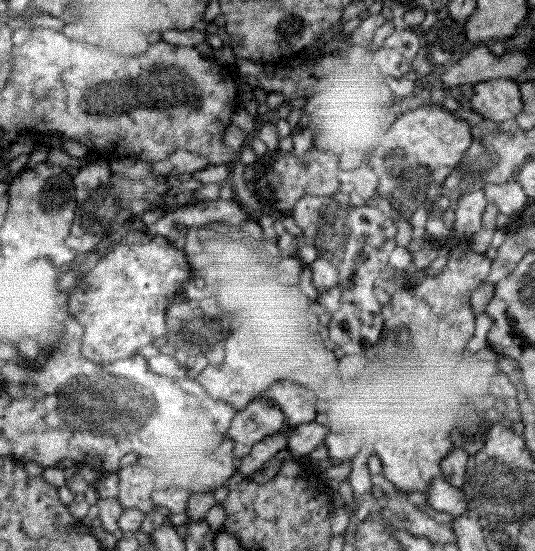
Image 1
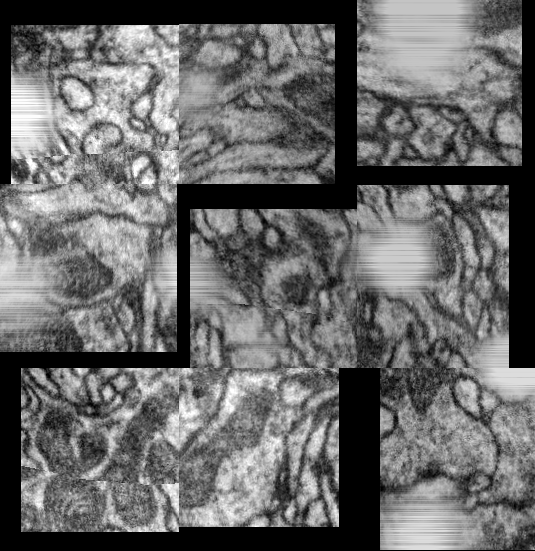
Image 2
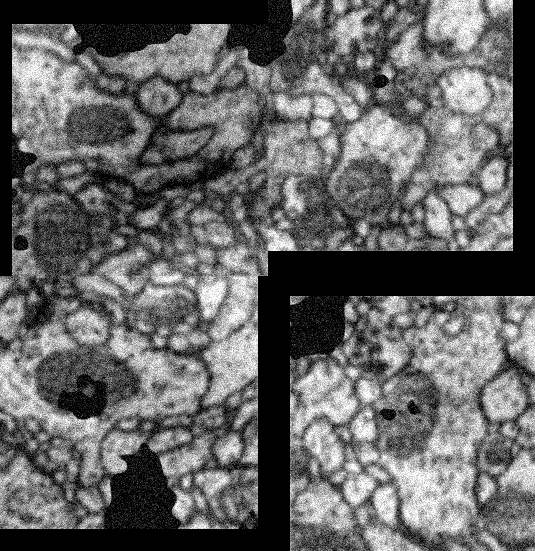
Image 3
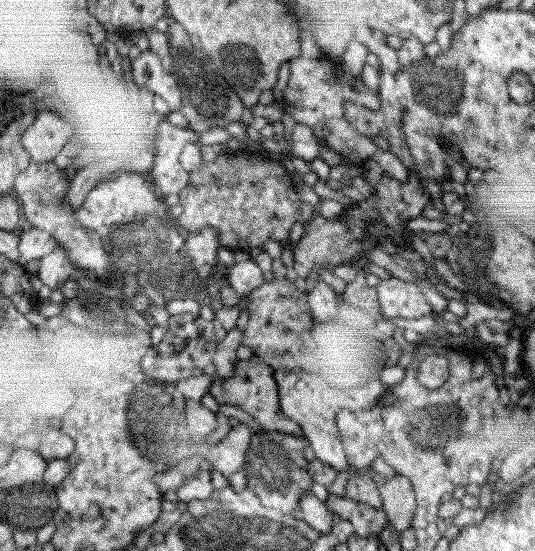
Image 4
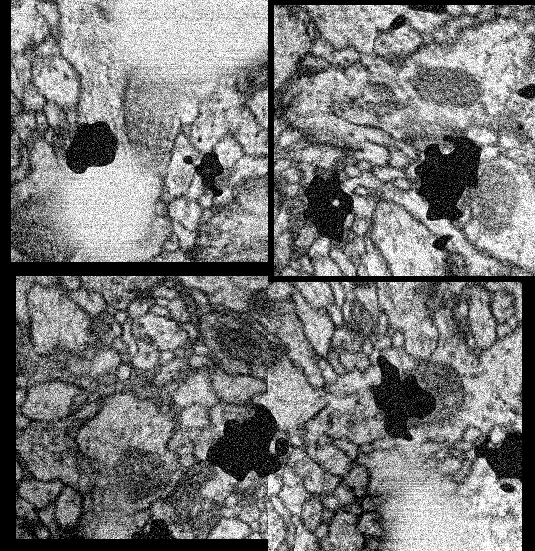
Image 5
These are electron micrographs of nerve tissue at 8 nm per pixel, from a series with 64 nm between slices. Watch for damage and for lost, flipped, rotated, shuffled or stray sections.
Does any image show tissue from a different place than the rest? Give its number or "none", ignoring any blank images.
2

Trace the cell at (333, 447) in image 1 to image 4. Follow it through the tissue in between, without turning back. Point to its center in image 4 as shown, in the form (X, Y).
(198, 488)

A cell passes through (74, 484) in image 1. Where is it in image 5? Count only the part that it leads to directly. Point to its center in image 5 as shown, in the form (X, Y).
(452, 466)

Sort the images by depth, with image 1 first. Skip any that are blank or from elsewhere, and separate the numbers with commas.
1, 5, 3, 4

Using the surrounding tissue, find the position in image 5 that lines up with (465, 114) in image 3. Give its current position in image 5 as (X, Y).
(44, 424)

